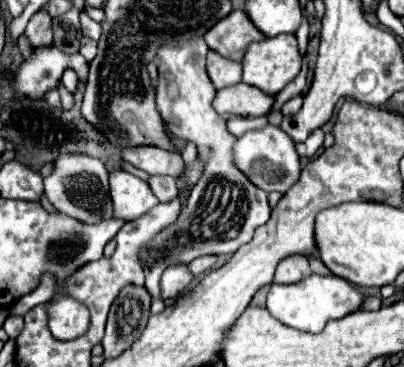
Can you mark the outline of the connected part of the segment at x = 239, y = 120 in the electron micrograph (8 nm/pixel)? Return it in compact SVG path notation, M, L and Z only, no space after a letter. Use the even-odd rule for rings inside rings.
M268 115L266 117L256 117L256 119L246 119L246 117L230 117L228 119L228 131L234 133L236 137L240 137L244 131L248 129L262 129L262 125L268 123Z

